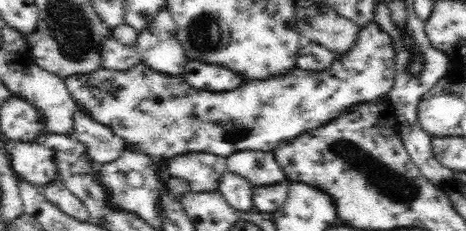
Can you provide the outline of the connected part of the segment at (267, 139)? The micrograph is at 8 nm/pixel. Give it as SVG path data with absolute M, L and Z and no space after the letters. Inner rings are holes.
M372 22L360 29L356 44L350 52L338 54L330 68L324 71L306 71L296 68L293 72L265 80L246 81L239 88L225 92L202 91L186 83L184 76L164 75L140 63L126 71L112 71L100 67L96 72L76 74L64 79L72 99L83 108L83 112L104 126L110 127L114 135L122 139L128 150L142 152L147 156L168 158L210 152L228 157L234 152L250 150L270 152L285 143L298 139L305 132L320 128L349 112L356 104L380 99L391 92L395 80L392 37Z

